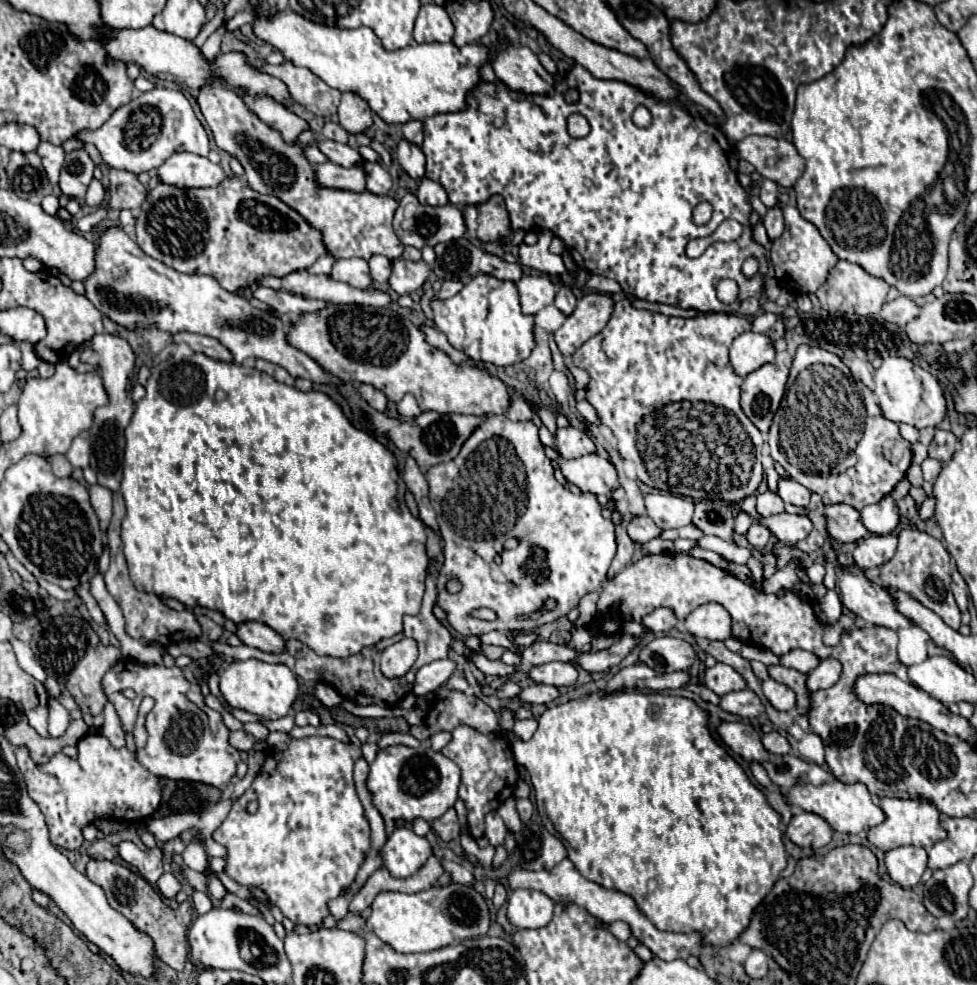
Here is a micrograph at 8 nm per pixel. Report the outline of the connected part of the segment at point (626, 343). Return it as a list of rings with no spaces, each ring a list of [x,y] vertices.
[[[624,298],[614,304],[606,328],[584,342],[572,356],[574,364],[590,376],[586,400],[596,408],[600,424],[616,436],[620,456],[636,464],[640,482],[694,500],[740,502],[758,490],[764,478],[760,454],[764,439],[740,408],[742,378],[734,374],[728,362],[730,344],[736,336],[748,332],[750,326],[738,314],[676,318],[636,310]]]

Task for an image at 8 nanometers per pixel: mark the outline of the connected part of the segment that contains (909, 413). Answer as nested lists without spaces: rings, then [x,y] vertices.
[[[890,355],[874,372],[875,392],[884,416],[895,423],[905,423],[918,430],[936,427],[946,416],[946,399],[936,378],[910,360]]]

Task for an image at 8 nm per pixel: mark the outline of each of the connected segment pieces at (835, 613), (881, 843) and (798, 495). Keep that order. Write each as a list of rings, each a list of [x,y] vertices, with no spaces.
[[[828,590],[828,594],[816,602],[816,618],[822,624],[832,624],[842,615],[842,608],[839,594],[836,594],[834,590]]]
[[[880,798],[882,812],[886,820],[880,826],[868,830],[868,842],[880,850],[892,850],[898,846],[922,846],[930,848],[934,842],[944,840],[946,832],[940,826],[940,812],[926,800],[900,800],[900,798]]]
[[[780,478],[778,480],[778,496],[784,502],[790,502],[794,506],[808,506],[810,504],[810,492],[802,484],[798,484],[792,478]]]

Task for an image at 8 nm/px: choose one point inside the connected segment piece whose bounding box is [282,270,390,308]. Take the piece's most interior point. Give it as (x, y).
(320, 286)

